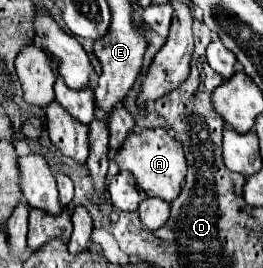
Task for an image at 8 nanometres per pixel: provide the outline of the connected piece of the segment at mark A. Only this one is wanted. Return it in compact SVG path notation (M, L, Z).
M166 129L130 131L130 139L122 143L122 151L118 151L114 159L120 169L130 171L136 177L138 185L148 197L158 197L168 203L178 197L182 181L186 177L186 157L182 145L174 137L170 137Z

